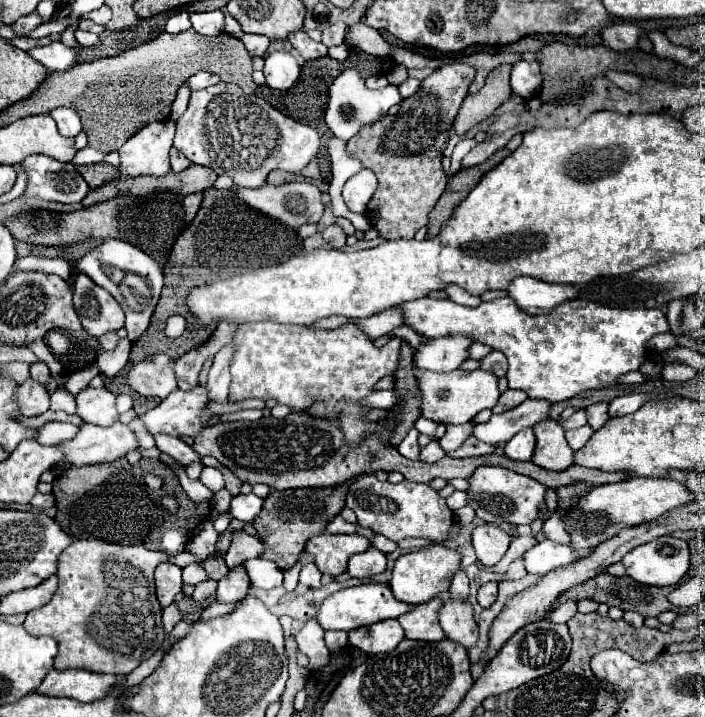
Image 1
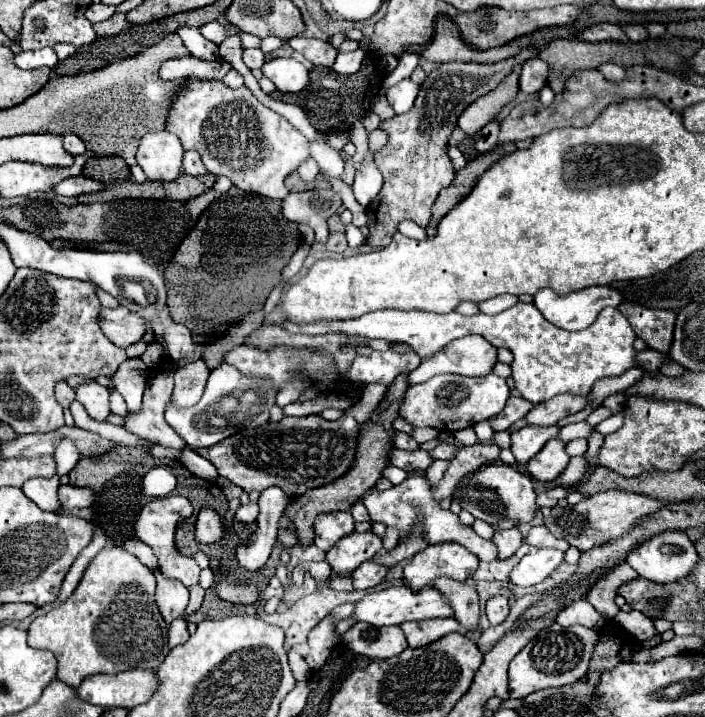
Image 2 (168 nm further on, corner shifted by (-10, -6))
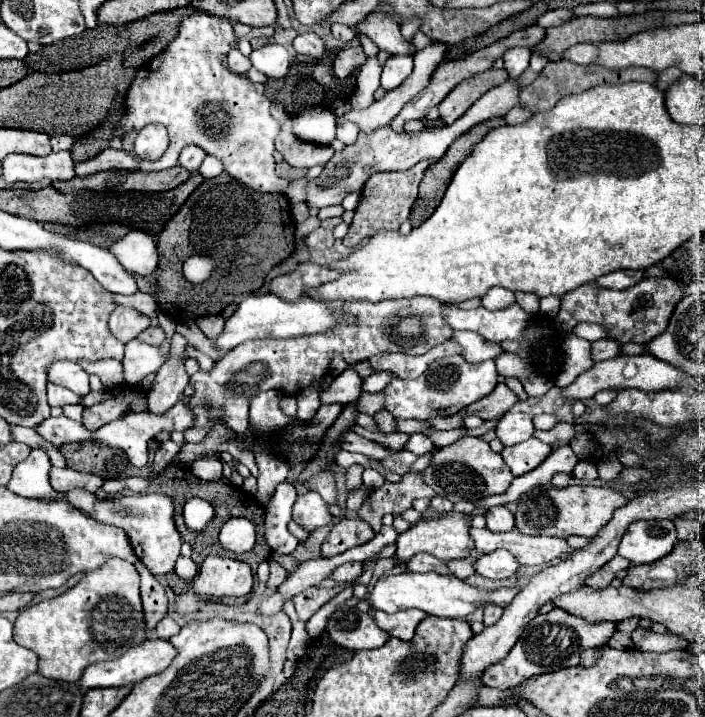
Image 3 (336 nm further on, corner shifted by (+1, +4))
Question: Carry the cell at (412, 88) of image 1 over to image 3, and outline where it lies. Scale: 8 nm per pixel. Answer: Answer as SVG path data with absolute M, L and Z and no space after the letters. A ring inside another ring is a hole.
M382 12L368 14L366 20L358 24L358 30L364 32L380 50L392 56L412 56L410 44L402 38L398 22Z

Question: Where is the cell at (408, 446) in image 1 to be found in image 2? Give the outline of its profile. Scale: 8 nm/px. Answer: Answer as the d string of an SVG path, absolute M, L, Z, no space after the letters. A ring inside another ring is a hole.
M395 432L391 436L391 444L395 448L399 448L399 450L415 450L415 448L419 448L419 444L409 434L405 434L405 432Z

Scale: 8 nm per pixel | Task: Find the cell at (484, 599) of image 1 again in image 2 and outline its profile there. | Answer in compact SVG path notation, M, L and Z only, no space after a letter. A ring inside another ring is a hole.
M493 596L493 598L489 598L485 612L487 612L487 618L489 618L489 622L491 622L493 626L505 622L505 618L507 618L507 614L509 614L507 598L505 598L505 596Z

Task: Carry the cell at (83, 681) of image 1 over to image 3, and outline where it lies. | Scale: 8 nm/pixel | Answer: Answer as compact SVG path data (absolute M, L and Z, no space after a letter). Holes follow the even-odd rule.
M146 640L140 646L134 646L132 650L128 650L124 656L110 660L110 662L96 662L94 666L88 666L80 678L80 686L86 690L92 688L120 688L120 686L134 686L138 682L142 682L148 676L160 674L162 670L168 668L168 662L172 662L172 658L176 656L176 650L172 648L170 642L166 640Z

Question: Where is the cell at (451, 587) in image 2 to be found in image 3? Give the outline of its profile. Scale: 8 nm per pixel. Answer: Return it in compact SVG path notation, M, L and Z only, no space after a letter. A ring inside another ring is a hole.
M416 554L412 558L412 562L406 564L408 570L412 572L436 572L436 574L446 574L446 576L452 576L452 572L448 570L446 562L430 556L430 554Z

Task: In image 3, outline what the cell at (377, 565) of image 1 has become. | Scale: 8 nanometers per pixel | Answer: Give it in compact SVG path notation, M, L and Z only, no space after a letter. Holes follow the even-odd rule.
M348 562L348 564L342 564L340 568L336 568L334 572L332 572L332 578L336 580L336 582L340 582L340 584L350 584L350 582L354 582L358 576L362 574L362 562Z

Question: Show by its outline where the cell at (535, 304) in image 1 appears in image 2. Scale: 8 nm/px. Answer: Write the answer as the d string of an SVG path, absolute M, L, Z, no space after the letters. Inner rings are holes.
M591 286L567 296L559 296L549 288L535 294L535 306L555 326L563 330L589 328L603 308L617 308L623 300L621 290L613 286Z

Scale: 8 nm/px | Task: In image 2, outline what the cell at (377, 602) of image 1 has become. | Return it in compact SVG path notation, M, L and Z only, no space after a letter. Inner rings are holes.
M431 584L427 588L421 588L419 592L411 592L409 586L391 586L379 592L369 592L365 594L363 600L357 602L355 620L359 622L369 622L373 626L391 626L391 624L401 624L407 620L427 620L427 618L453 618L453 610L447 602L447 598Z

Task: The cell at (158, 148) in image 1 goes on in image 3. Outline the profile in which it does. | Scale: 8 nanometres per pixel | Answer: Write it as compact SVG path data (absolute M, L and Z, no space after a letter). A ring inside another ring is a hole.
M148 124L134 140L134 154L140 160L158 160L166 152L168 142L168 132L162 124Z

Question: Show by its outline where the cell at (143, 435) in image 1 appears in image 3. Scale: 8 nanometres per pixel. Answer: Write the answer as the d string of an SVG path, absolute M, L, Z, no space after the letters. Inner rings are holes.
M100 360L100 362L94 362L94 364L88 364L88 362L80 362L82 368L88 372L88 374L96 374L104 386L112 388L112 386L120 386L124 384L124 368L122 368L122 360Z

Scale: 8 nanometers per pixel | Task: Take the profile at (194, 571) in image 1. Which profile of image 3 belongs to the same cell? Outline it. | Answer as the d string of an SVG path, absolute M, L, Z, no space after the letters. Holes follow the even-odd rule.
M72 490L64 494L66 500L76 506L78 510L90 514L98 522L112 524L118 528L124 528L124 532L130 538L130 544L136 552L136 556L146 564L146 568L158 576L158 574L170 574L174 572L174 564L180 556L182 538L174 526L172 514L174 504L172 498L166 494L138 494L138 496L122 496L122 498L110 498L110 500L98 500L94 494L86 490Z

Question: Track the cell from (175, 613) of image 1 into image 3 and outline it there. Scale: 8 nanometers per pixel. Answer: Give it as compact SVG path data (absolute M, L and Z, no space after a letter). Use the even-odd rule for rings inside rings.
M166 616L166 618L162 618L162 620L156 624L154 632L156 632L156 636L158 636L158 638L168 640L170 636L174 636L174 634L178 634L178 632L180 632L180 624L178 624L178 620L174 620L174 618Z

